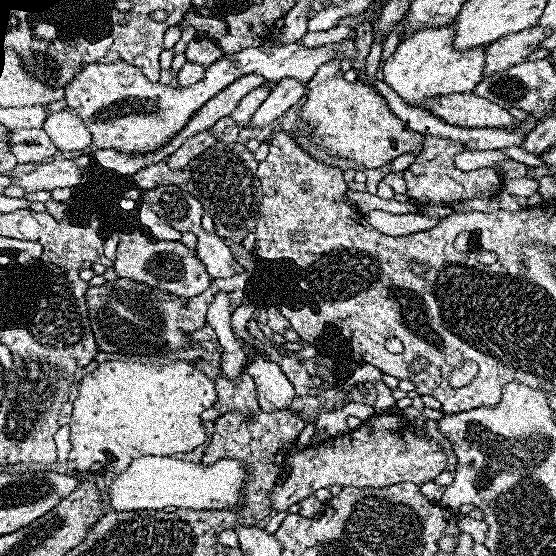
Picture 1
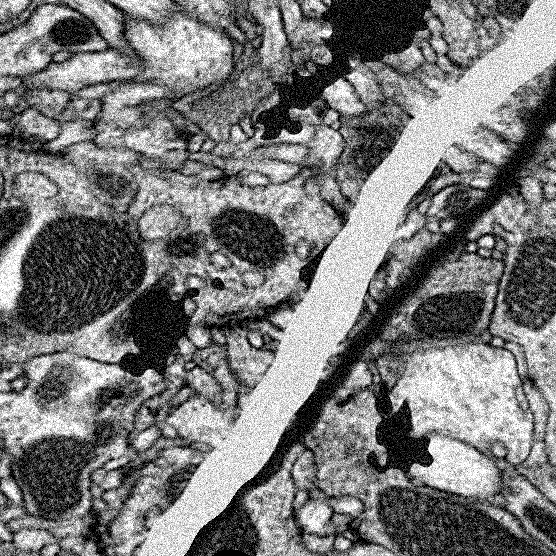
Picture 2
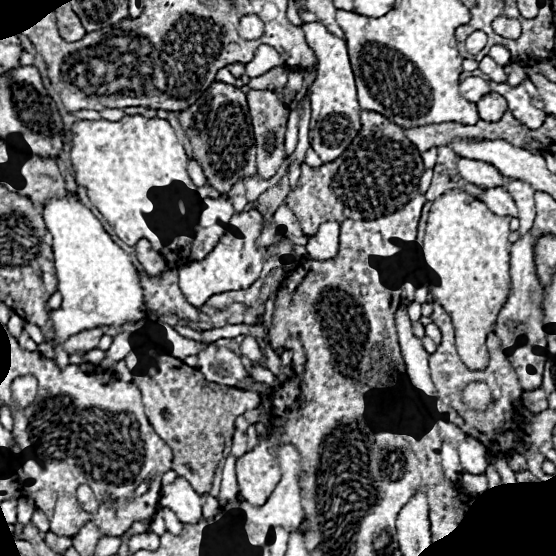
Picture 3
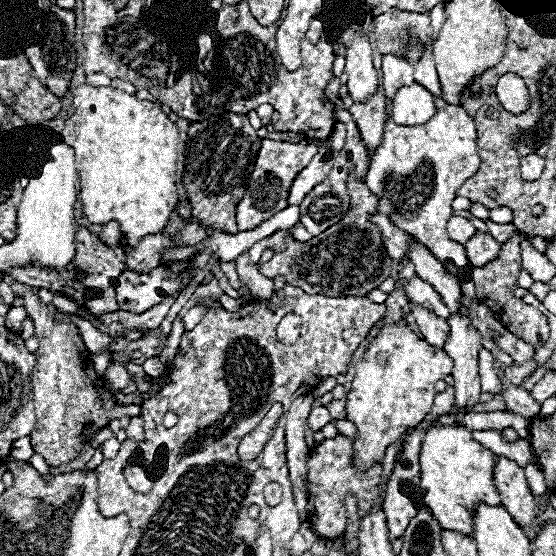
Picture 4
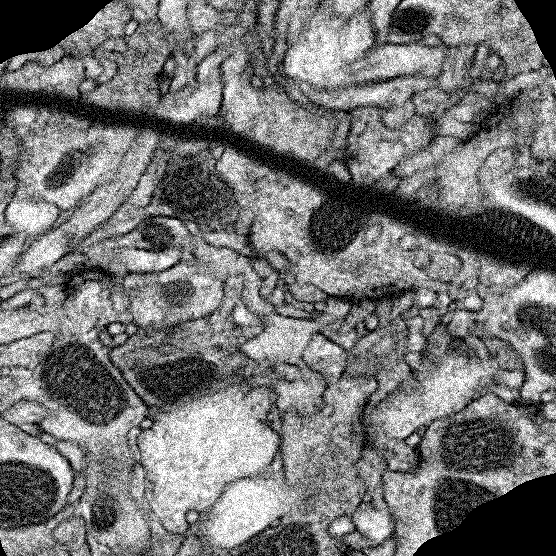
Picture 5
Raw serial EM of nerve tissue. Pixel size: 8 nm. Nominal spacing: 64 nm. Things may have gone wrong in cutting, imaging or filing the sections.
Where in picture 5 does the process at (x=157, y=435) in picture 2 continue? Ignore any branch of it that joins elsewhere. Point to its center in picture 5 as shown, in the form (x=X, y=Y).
(x=514, y=380)

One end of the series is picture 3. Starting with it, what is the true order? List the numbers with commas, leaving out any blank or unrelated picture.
3, 4, 1, 5, 2

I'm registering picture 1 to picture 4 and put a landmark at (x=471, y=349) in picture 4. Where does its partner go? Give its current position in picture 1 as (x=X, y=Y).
(x=308, y=51)

